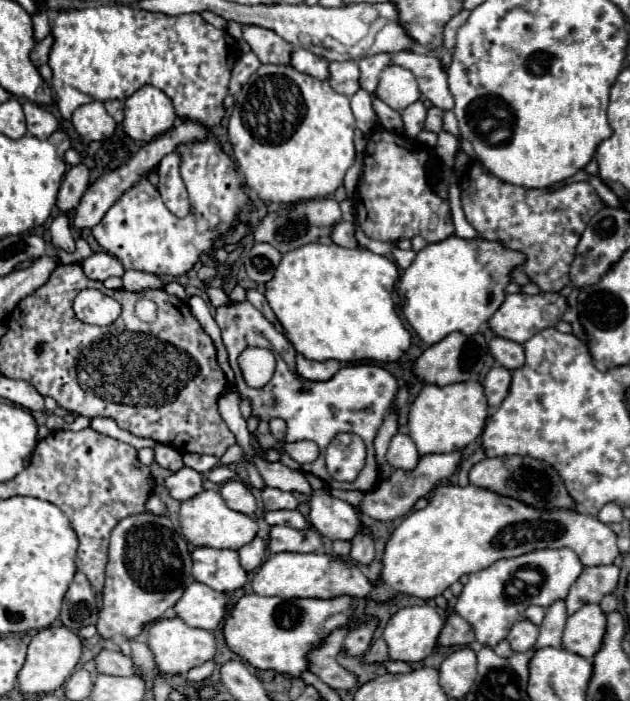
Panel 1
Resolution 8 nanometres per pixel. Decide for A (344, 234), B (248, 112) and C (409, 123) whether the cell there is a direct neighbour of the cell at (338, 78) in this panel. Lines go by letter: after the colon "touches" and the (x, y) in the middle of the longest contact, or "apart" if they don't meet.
A: apart
B: touches (334, 89)
C: apart

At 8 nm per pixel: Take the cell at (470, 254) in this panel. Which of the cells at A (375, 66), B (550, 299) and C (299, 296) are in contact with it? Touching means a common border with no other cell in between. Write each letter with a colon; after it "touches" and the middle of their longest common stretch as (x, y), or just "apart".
A: apart
B: touches (498, 308)
C: touches (405, 323)

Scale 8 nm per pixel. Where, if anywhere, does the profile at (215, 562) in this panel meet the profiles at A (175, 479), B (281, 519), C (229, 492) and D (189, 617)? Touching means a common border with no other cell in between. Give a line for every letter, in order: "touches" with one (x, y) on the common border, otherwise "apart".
A: apart
B: apart
C: apart
D: touches (210, 587)

